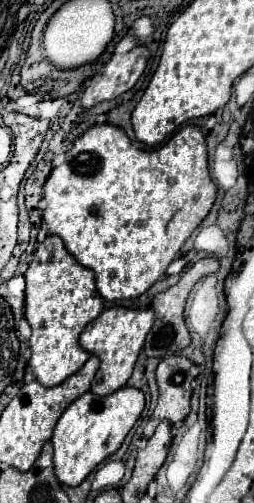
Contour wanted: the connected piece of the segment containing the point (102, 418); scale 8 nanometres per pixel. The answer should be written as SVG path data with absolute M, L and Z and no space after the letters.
M121 387L119 391L99 397L93 393L85 393L79 399L75 399L59 417L51 445L55 449L53 453L53 469L55 477L65 487L77 487L83 483L83 479L109 455L113 455L131 427L137 423L141 411L145 407L145 395L135 387Z

